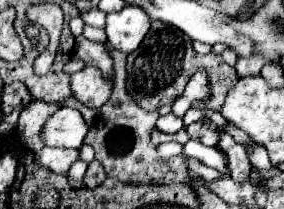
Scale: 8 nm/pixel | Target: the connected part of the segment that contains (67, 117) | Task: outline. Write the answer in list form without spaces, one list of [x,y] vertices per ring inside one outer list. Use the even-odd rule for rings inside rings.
[[[61,108],[47,120],[43,128],[43,140],[47,146],[79,148],[87,132],[89,132],[89,126],[83,120],[81,112],[73,108]]]

